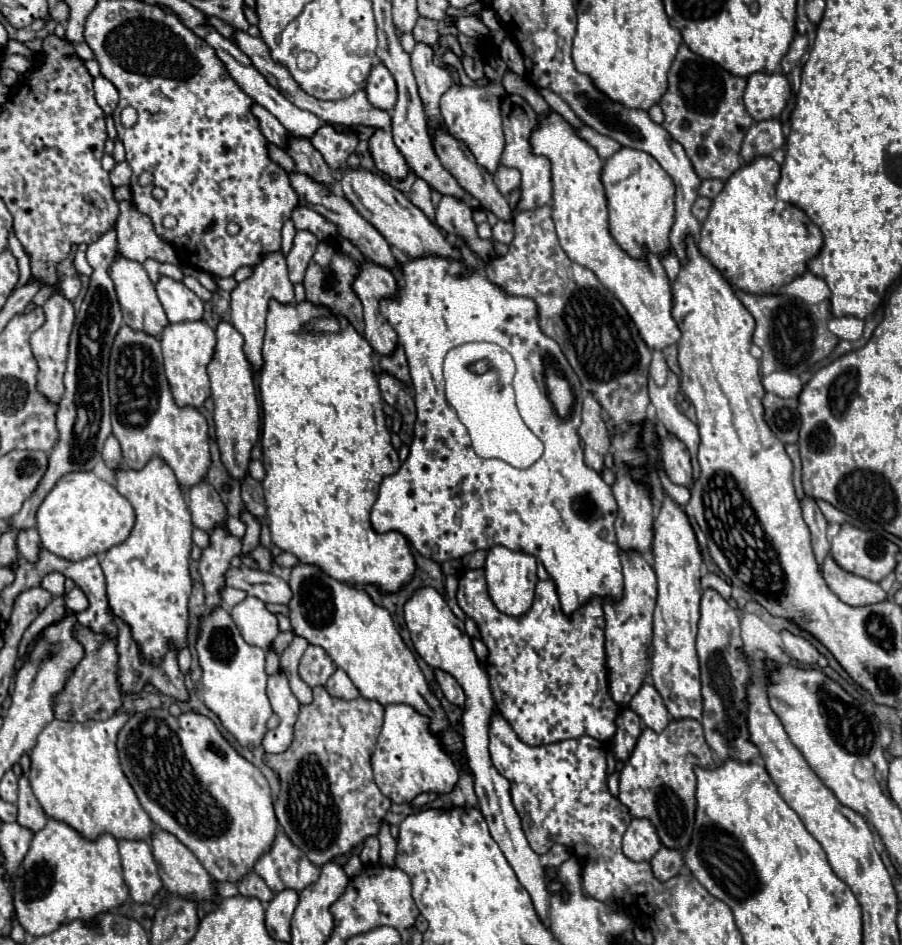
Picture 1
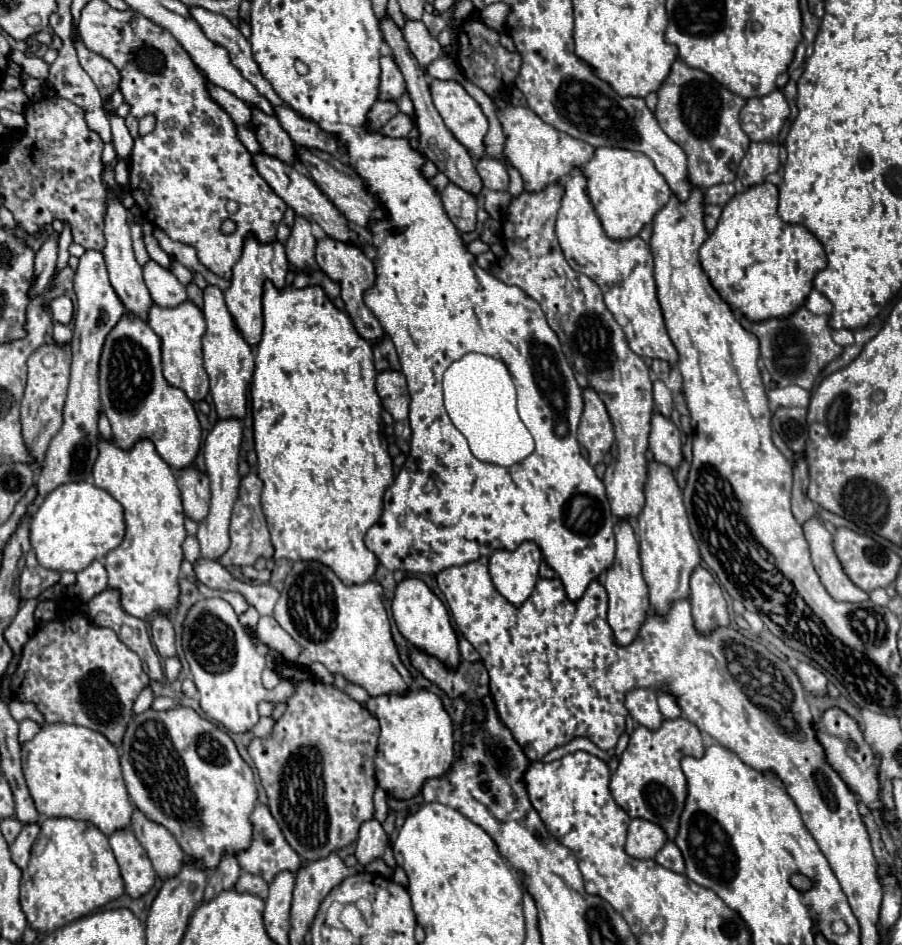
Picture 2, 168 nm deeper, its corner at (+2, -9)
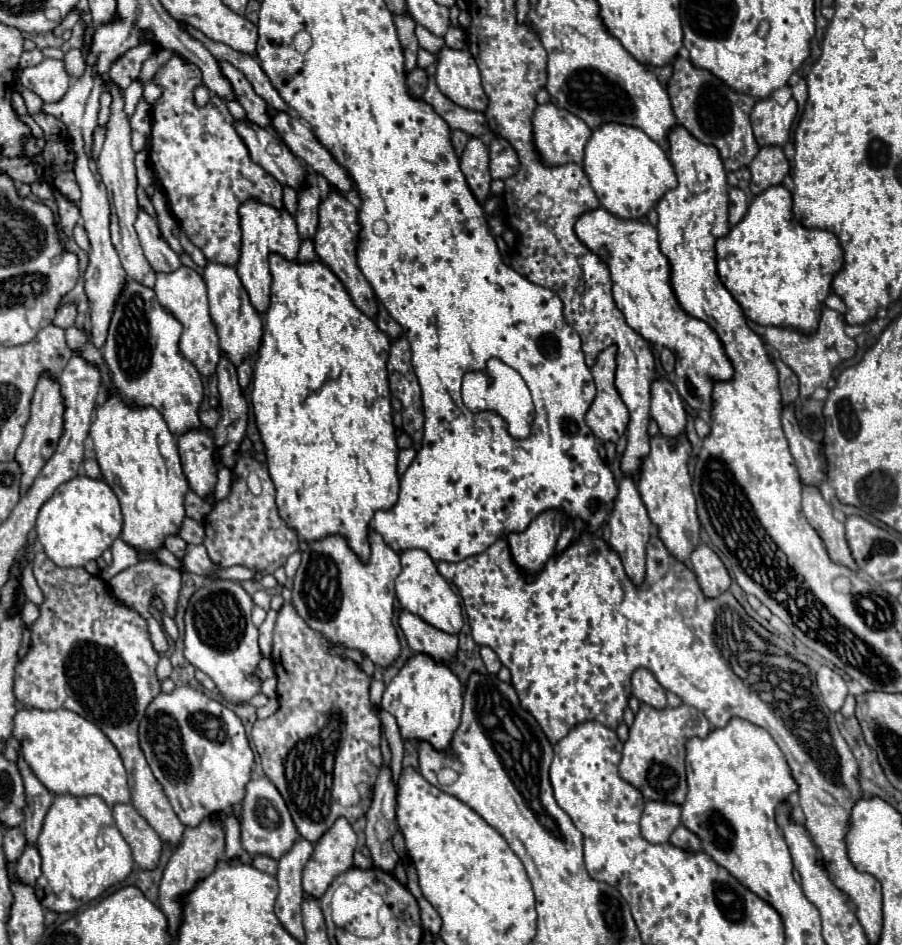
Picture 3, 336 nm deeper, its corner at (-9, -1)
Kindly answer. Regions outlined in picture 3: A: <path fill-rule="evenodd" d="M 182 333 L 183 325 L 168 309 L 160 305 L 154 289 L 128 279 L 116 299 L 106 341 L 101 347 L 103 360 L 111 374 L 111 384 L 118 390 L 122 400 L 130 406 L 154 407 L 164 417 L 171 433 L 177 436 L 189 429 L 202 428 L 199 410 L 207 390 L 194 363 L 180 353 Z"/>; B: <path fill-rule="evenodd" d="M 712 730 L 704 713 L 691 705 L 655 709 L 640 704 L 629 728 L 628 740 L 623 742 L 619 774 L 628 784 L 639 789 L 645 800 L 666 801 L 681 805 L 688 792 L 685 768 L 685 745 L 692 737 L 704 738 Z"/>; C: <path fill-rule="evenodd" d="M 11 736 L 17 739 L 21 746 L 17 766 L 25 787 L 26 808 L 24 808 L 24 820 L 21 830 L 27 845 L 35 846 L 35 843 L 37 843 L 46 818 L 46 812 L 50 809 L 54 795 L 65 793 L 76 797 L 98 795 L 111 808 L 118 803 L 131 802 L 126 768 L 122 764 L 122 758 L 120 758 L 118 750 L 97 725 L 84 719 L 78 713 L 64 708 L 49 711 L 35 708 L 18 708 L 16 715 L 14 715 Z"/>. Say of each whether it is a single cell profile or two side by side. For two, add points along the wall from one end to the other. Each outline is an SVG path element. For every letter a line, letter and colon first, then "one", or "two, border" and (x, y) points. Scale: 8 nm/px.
A: one
B: one
C: two, border (20, 754), (31, 772), (53, 795)

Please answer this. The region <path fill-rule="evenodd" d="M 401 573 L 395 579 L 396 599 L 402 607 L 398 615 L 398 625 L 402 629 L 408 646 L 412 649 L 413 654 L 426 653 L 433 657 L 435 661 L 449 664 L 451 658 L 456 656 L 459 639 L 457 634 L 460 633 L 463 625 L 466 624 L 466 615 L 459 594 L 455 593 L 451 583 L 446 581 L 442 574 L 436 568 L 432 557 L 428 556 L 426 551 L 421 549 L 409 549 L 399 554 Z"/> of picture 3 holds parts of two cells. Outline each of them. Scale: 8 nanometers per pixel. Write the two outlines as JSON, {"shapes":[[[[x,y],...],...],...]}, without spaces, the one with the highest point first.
{"shapes":[[[[409,549],[401,552],[399,557],[402,569],[395,579],[395,592],[400,606],[418,615],[432,627],[456,637],[466,624],[466,615],[464,615],[462,600],[459,594],[455,593],[453,585],[442,577],[434,560],[426,551]]],[[[402,608],[398,615],[398,625],[413,654],[426,653],[435,661],[445,664],[449,664],[451,658],[456,656],[459,639],[432,627],[418,615]]]]}

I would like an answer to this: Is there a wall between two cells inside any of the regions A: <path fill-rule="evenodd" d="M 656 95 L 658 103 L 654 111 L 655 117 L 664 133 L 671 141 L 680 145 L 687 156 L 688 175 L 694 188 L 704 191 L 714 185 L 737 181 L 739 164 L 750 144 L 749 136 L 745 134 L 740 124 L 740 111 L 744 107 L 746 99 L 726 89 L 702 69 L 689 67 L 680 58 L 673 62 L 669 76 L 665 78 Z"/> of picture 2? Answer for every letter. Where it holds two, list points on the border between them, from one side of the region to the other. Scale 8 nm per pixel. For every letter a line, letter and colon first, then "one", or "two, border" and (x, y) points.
A: one

